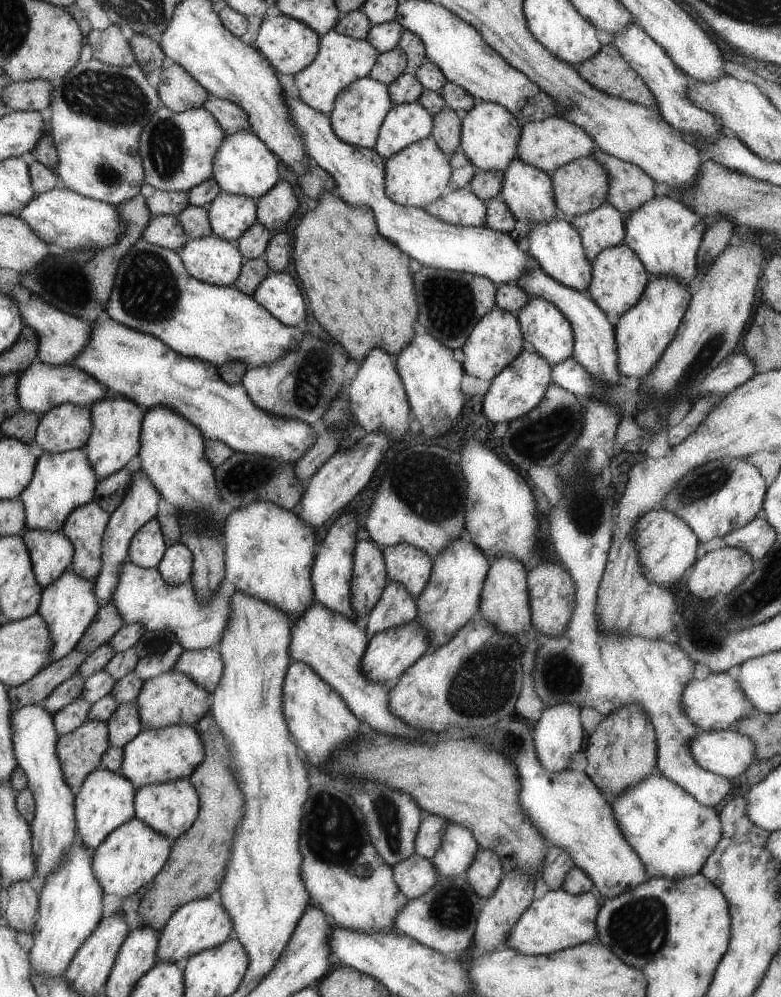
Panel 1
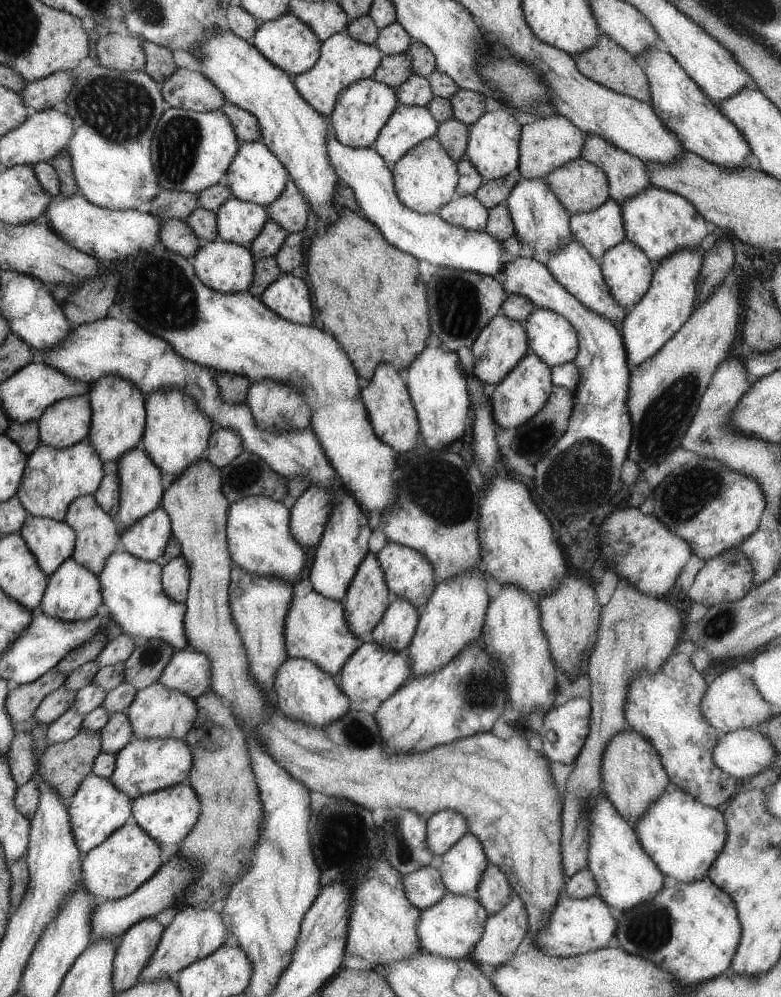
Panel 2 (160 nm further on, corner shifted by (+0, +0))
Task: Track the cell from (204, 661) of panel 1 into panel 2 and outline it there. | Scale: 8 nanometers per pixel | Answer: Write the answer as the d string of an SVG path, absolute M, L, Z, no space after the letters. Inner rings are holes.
M186 647L174 653L157 682L168 686L170 690L188 694L195 700L198 696L212 691L210 680L212 680L210 658Z

